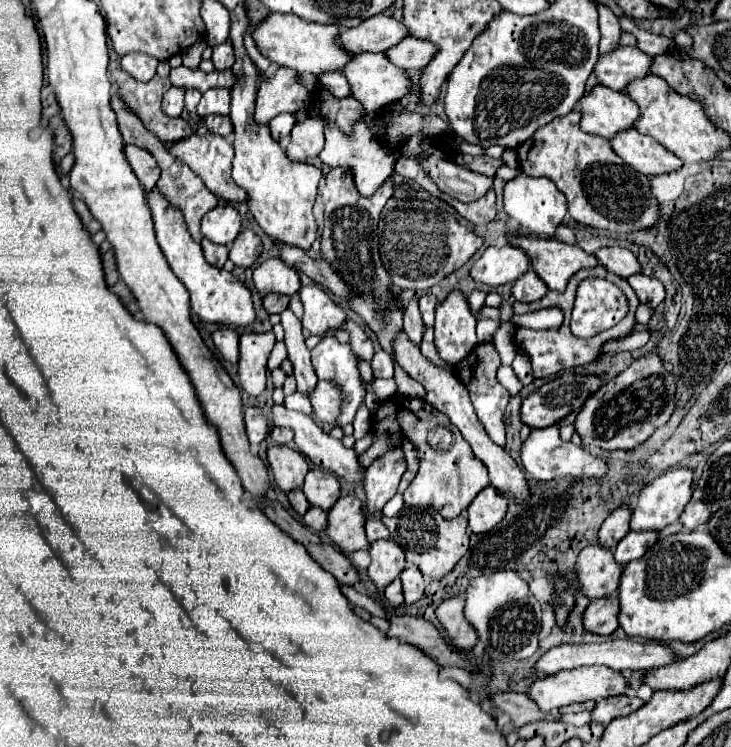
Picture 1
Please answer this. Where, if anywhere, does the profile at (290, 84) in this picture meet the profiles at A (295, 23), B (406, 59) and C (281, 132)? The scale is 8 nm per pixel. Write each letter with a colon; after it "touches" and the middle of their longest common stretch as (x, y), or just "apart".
A: touches (288, 67)
B: apart
C: touches (281, 113)

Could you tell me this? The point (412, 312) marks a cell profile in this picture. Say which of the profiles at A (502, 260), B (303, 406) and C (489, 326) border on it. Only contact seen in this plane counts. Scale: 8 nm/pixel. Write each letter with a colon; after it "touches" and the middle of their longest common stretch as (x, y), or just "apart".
A: apart
B: apart
C: apart

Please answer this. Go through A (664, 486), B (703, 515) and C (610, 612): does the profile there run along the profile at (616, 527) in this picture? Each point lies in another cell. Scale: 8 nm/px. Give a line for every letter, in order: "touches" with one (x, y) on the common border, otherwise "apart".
A: touches (630, 517)
B: apart
C: apart

